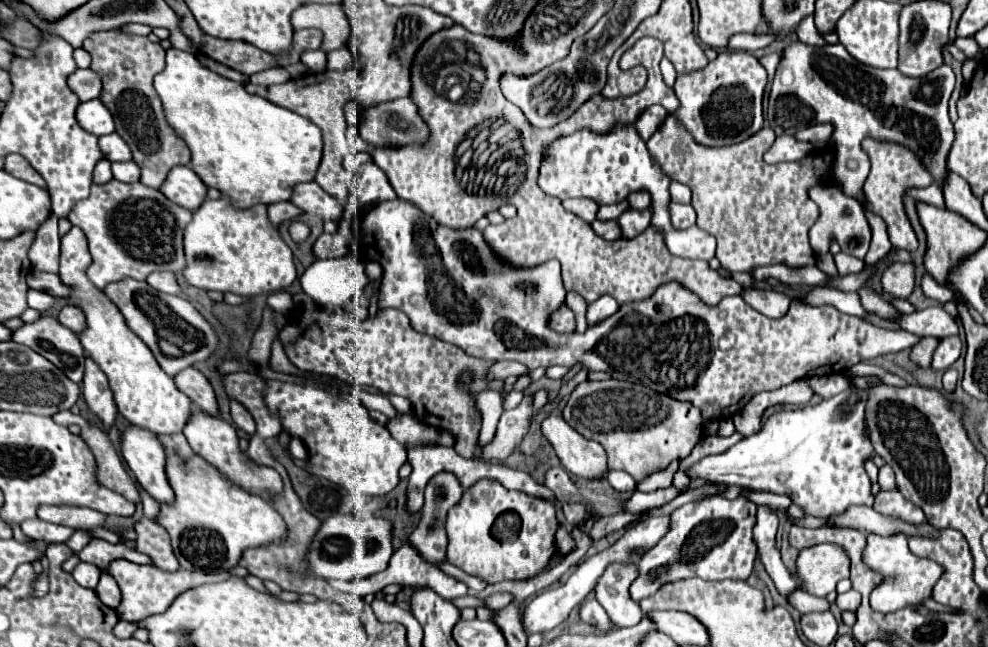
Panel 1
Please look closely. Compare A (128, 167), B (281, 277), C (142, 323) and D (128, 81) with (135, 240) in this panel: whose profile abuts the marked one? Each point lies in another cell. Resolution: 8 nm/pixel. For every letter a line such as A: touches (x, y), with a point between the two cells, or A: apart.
A: touches (125, 181)
B: touches (183, 242)
C: touches (124, 280)
D: touches (149, 185)

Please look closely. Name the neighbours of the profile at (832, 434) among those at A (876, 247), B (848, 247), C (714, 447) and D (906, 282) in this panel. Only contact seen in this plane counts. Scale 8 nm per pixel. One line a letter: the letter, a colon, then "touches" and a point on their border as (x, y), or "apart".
A: apart
B: apart
C: touches (716, 453)
D: apart

